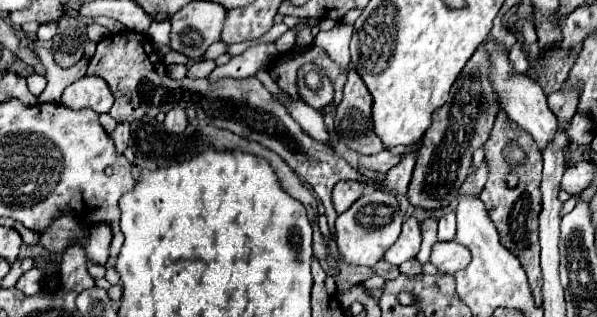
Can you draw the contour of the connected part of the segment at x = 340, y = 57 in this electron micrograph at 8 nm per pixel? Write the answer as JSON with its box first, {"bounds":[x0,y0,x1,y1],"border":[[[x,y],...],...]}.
{"bounds":[314,22,352,68],"border":[[[340,22],[332,30],[320,32],[314,38],[314,44],[320,46],[320,48],[324,48],[336,64],[340,64],[342,68],[346,68],[350,64],[350,50],[348,50],[350,38],[352,38],[352,26]]]}

